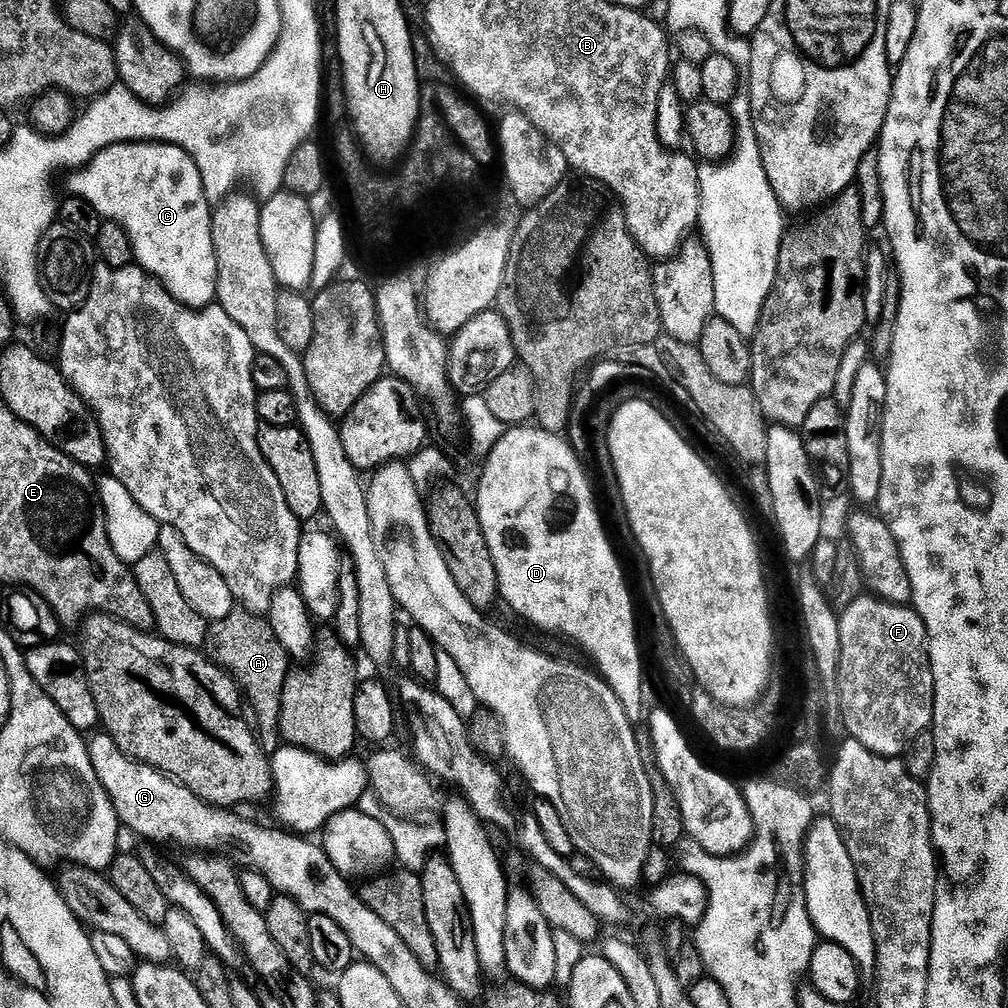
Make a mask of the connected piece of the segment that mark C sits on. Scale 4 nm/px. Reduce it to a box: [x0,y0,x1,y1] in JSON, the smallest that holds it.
[72,142,216,308]

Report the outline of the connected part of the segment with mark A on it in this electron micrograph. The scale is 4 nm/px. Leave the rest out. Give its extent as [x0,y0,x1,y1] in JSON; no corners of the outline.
[214,610,284,754]

